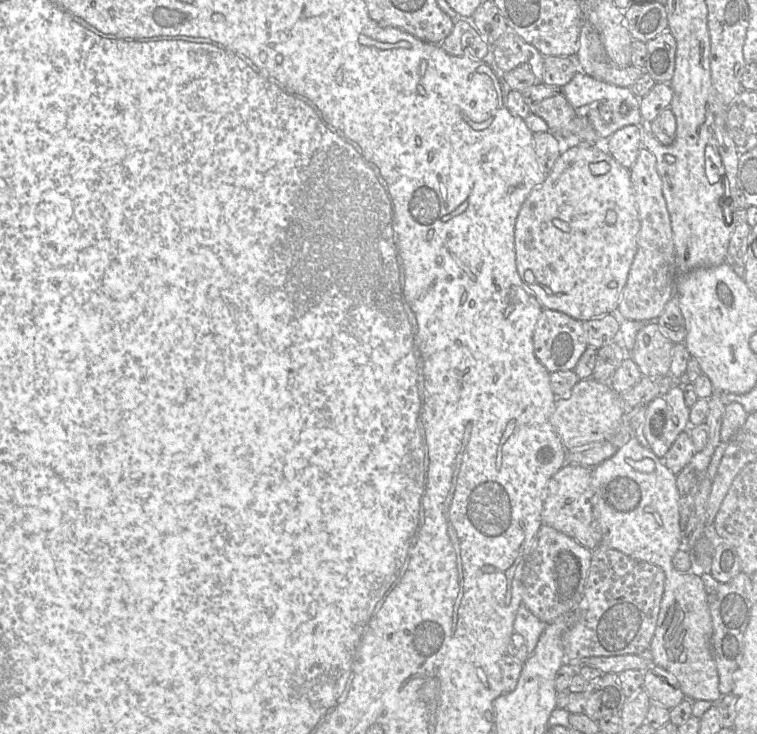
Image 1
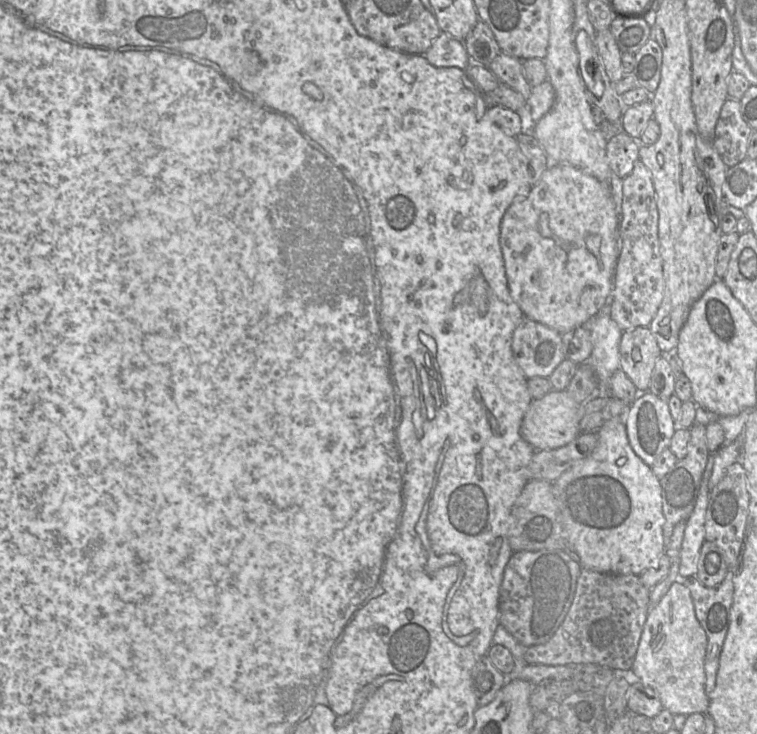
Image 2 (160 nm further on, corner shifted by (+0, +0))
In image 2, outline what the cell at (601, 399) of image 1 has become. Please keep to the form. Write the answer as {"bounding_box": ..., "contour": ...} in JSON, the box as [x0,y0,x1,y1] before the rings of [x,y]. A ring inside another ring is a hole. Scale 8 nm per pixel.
{"bounding_box":[521,391,579,450],"contour":[[[551,391],[542,398],[532,399],[522,419],[521,437],[535,450],[553,450],[572,442],[579,434],[578,404],[567,391]]]}

